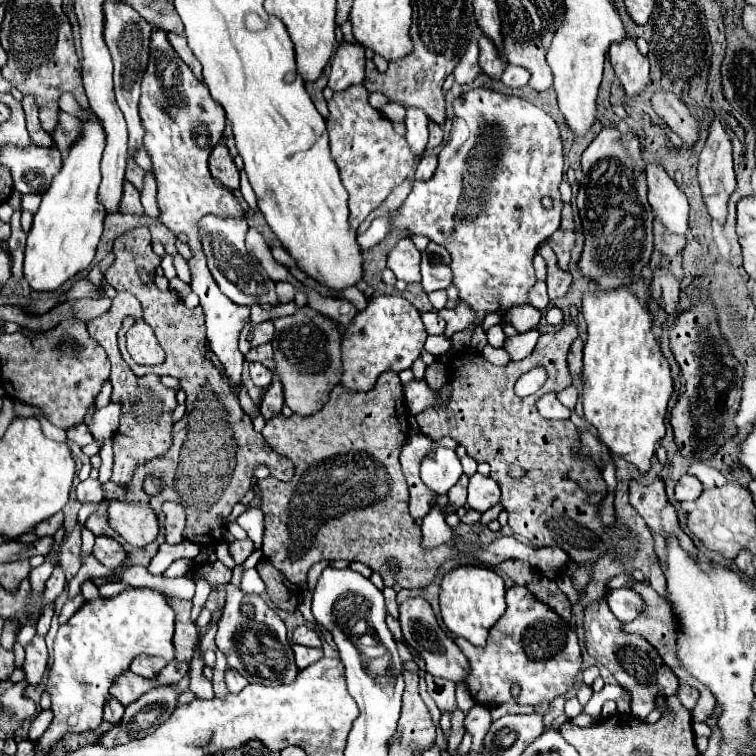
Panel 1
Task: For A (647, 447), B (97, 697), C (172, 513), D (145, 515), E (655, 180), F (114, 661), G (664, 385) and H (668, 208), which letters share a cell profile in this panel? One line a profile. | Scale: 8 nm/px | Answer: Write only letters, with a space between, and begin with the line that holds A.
A G
B F
C
D
E H

